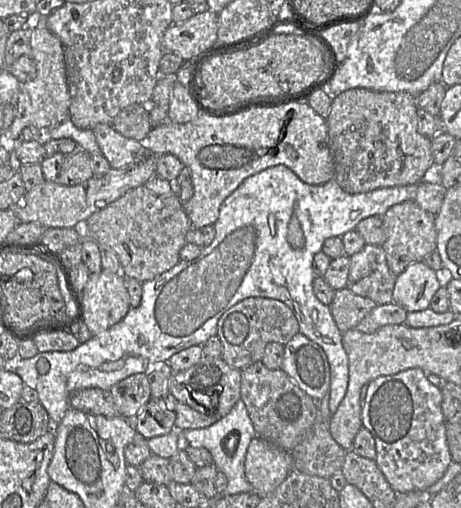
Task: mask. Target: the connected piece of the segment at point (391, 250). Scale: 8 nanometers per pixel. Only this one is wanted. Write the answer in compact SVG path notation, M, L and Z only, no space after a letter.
M414 200L404 201L391 206L383 215L383 224L386 230L386 240L381 246L391 272L397 276L410 264L424 261L424 258L436 250L435 215L423 210Z

